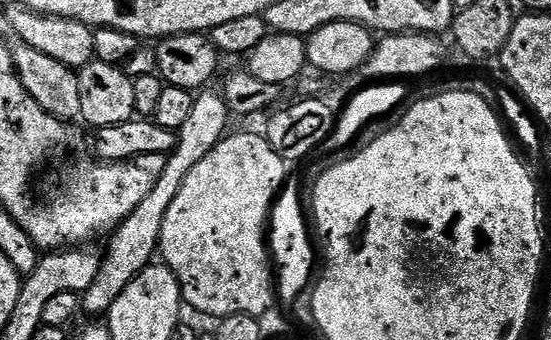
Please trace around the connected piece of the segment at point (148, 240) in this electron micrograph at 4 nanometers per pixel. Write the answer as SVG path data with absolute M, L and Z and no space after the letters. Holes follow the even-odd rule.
M212 88L197 93L192 100L192 107L182 124L182 128L175 135L172 153L164 159L164 167L146 198L130 216L126 216L119 226L115 227L111 235L112 243L108 251L100 258L100 267L94 280L82 292L82 310L88 314L103 315L112 306L114 300L122 294L126 284L138 276L145 268L153 265L158 254L160 244L160 228L166 208L178 194L178 188L186 180L190 168L198 164L198 160L205 158L213 148L229 133L228 118L230 111L224 102L223 93L212 91ZM205 93L205 94L204 94ZM116 234L116 235L115 235ZM153 257L153 258L152 258Z

